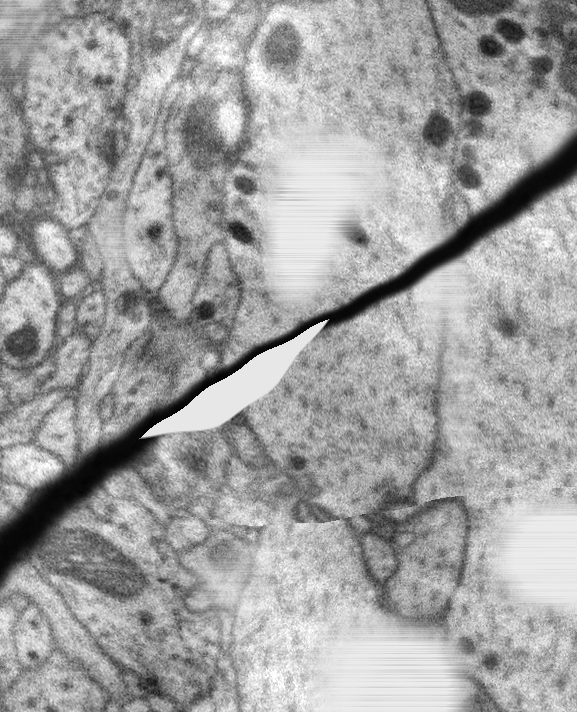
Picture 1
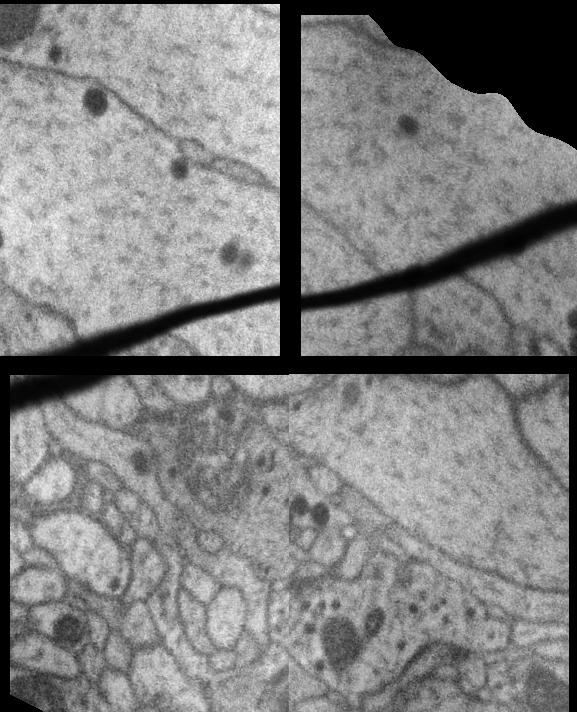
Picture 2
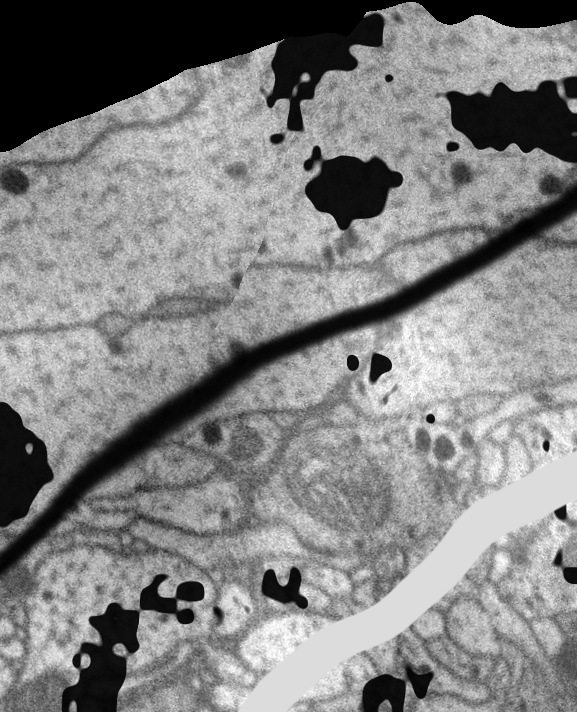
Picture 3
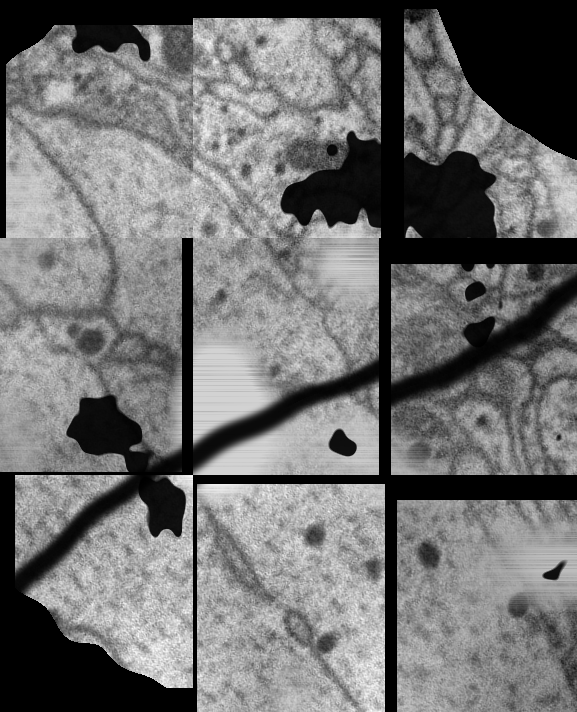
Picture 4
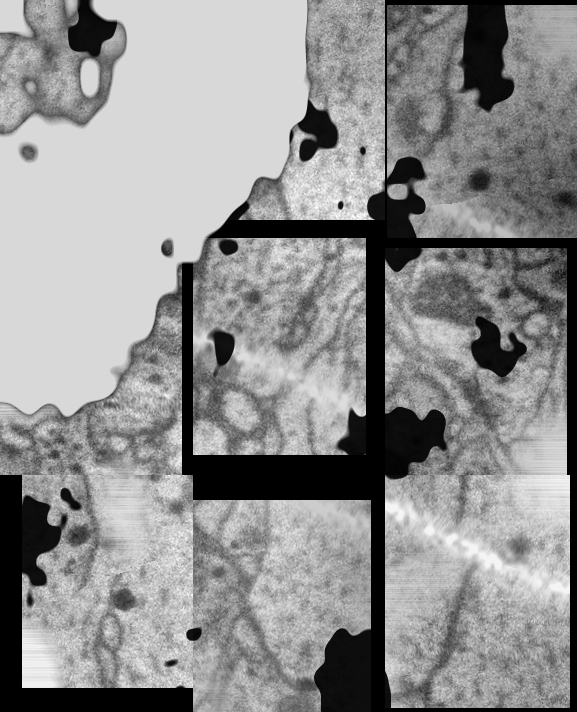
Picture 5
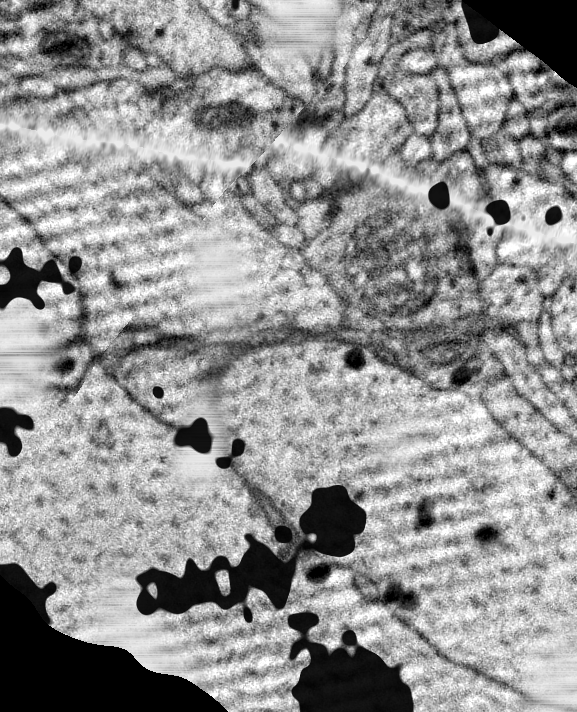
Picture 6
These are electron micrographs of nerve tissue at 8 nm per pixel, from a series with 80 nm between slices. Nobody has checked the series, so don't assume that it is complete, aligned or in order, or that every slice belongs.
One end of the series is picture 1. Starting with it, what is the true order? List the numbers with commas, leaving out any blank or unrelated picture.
1, 5, 2, 3, 4, 6

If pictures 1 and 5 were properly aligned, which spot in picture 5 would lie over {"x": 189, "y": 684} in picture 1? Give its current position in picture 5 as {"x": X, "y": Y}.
{"x": 518, "y": 407}

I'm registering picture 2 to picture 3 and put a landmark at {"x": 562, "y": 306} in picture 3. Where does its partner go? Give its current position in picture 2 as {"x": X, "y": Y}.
{"x": 482, "y": 495}

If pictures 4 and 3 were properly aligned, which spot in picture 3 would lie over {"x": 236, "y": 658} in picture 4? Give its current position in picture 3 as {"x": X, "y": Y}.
{"x": 110, "y": 252}

